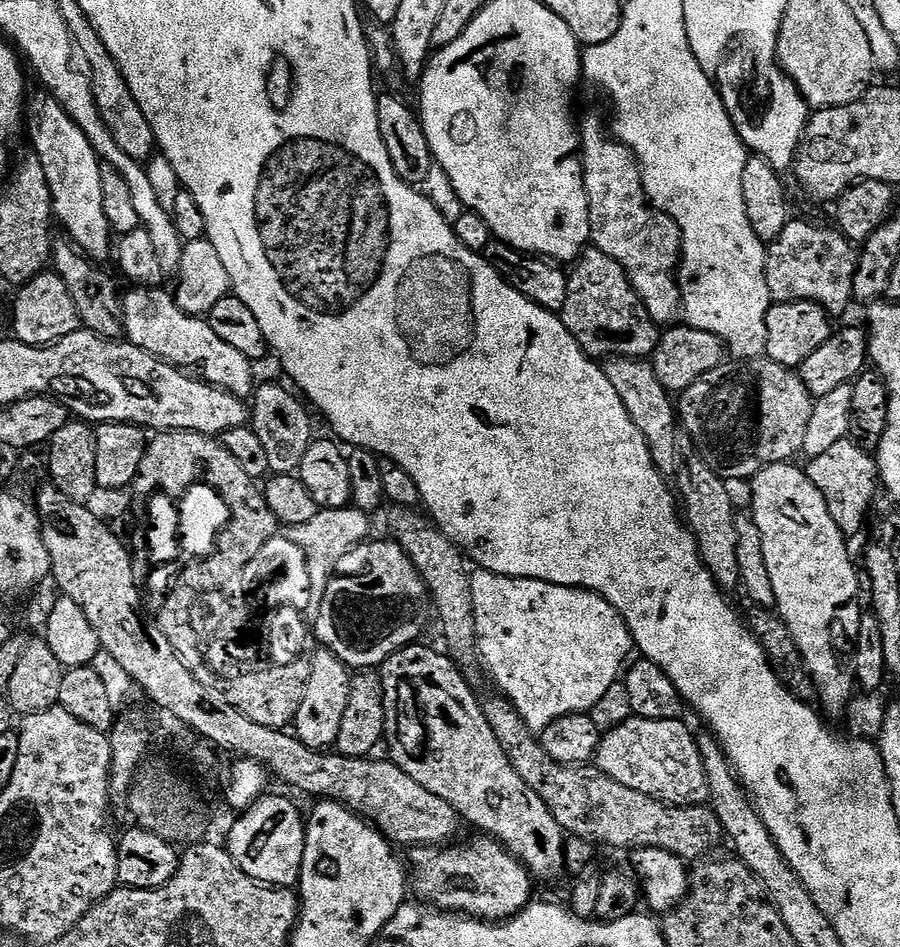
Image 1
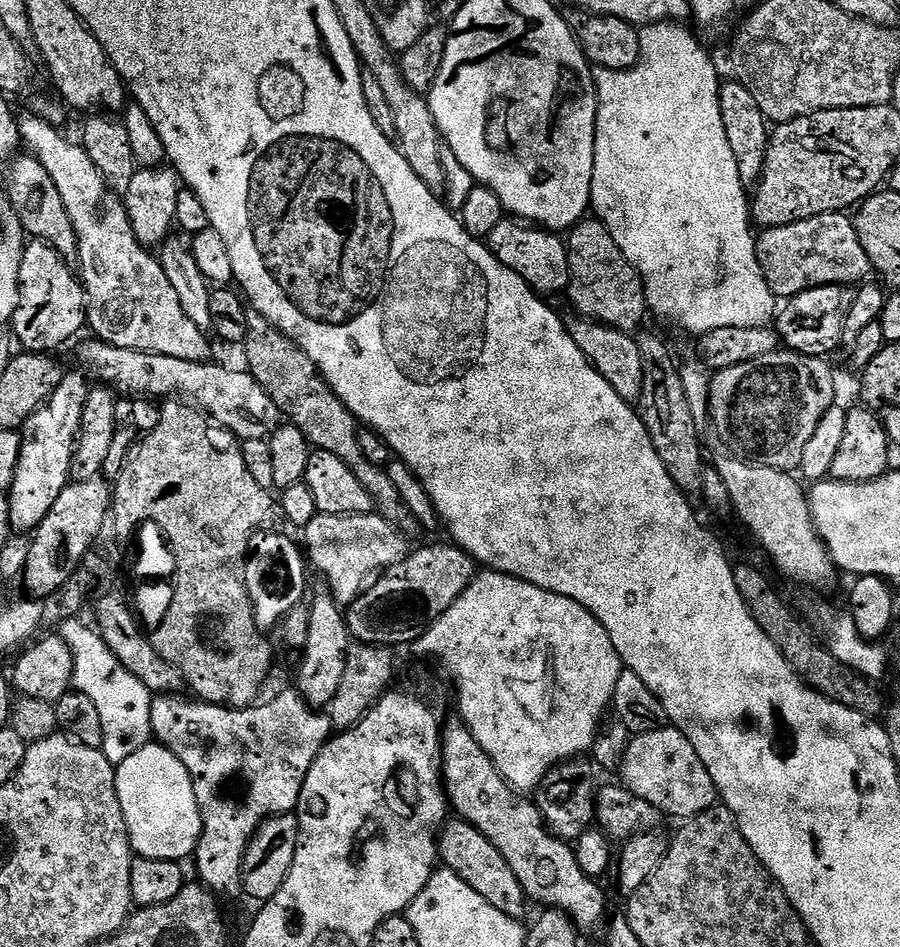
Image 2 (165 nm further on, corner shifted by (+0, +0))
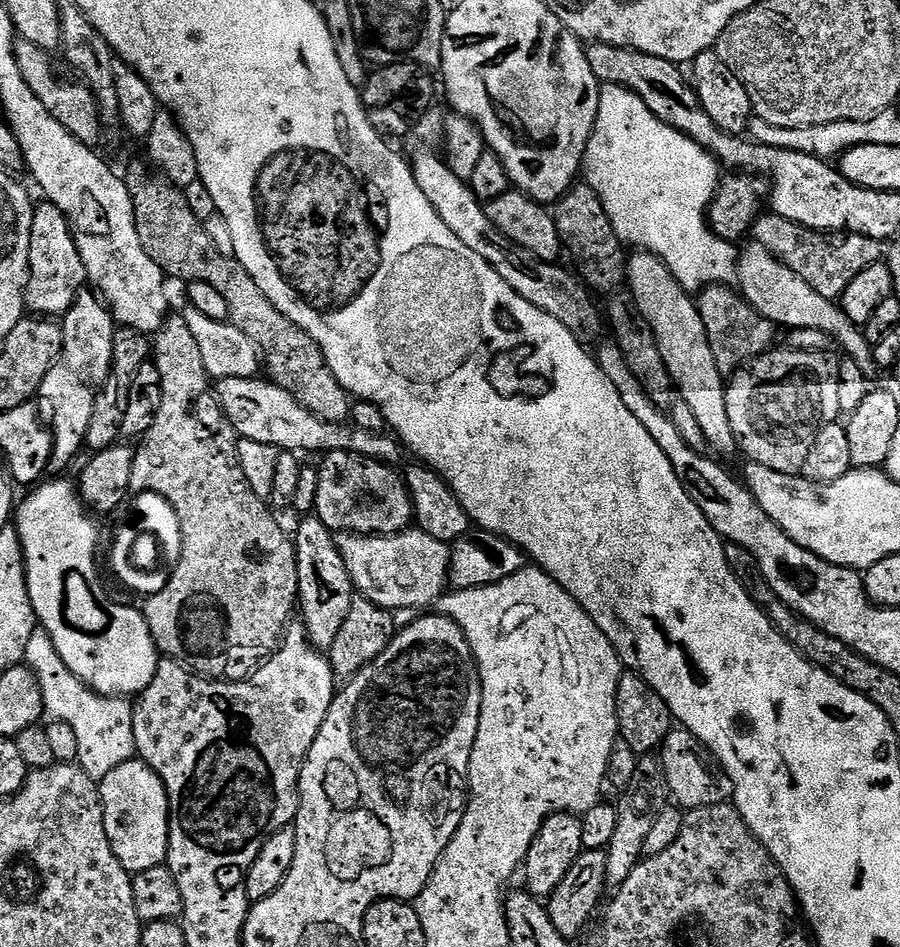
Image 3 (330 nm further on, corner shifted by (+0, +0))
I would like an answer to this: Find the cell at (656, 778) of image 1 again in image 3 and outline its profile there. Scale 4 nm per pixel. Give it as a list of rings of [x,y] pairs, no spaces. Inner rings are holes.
[[[677,727],[668,733],[658,757],[664,763],[662,775],[668,780],[668,785],[673,797],[678,801],[679,807],[684,810],[705,808],[715,804],[726,804],[733,799],[734,789],[732,780],[728,777],[724,768],[716,761],[716,755],[707,748],[694,734],[690,734],[684,728]]]

